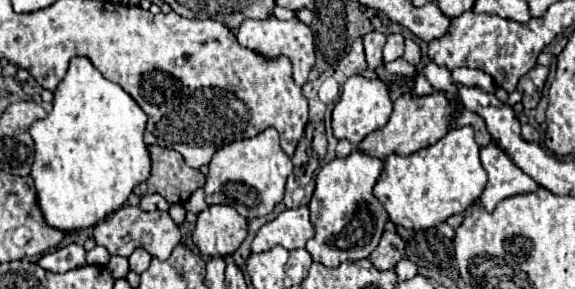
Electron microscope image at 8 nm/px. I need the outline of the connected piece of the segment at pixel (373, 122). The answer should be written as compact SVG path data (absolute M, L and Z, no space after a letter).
M355 75L347 79L347 83L343 85L343 93L335 103L333 123L331 123L333 135L337 139L347 139L353 145L359 145L369 133L381 129L389 121L391 111L393 111L393 101L387 85L381 79L365 79L361 75Z

